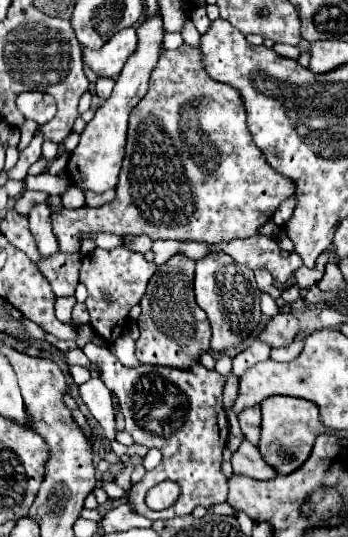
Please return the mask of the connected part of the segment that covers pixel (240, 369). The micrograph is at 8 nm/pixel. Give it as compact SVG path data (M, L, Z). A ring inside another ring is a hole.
M252 343L252 347L248 347L246 351L242 351L242 353L238 353L234 357L234 361L232 361L232 375L242 377L248 371L248 367L252 367L252 365L256 365L260 361L266 361L268 355L270 355L270 347L268 345Z

